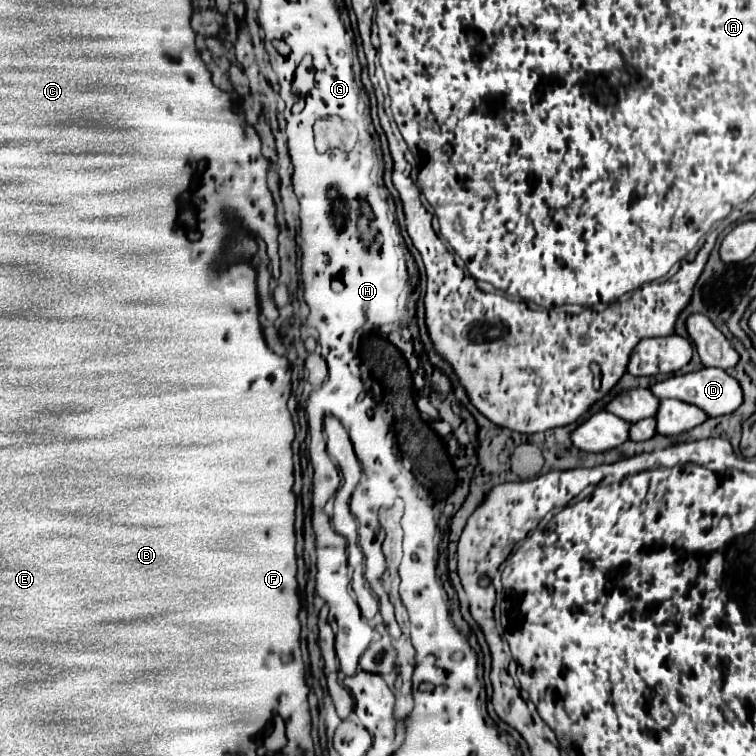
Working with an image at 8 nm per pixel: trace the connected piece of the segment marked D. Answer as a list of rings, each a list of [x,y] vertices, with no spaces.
[[[700,369],[700,371],[694,371],[694,373],[670,377],[662,383],[652,385],[650,391],[658,399],[678,399],[678,401],[684,401],[684,403],[692,403],[692,405],[700,407],[702,411],[706,411],[710,417],[730,415],[742,405],[740,383],[734,377],[730,377],[724,369]]]

